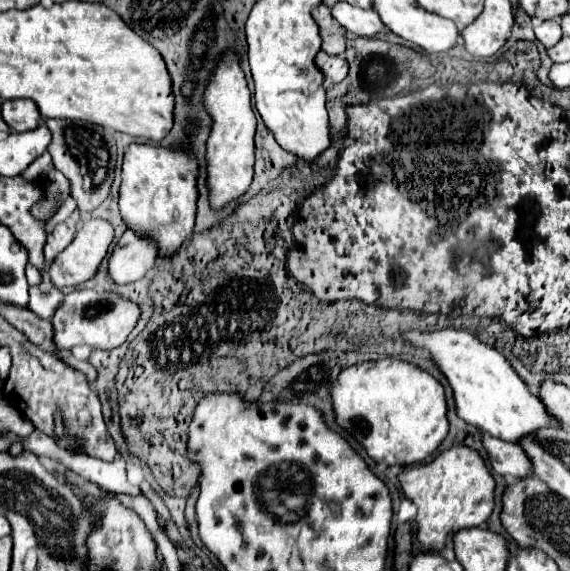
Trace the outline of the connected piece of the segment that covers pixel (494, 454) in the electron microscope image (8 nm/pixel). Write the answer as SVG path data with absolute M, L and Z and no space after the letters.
M481 432L481 442L487 450L489 464L497 474L503 478L525 478L531 472L531 462L527 456L523 456L523 450L517 444L507 444L505 440L487 436L487 432Z

